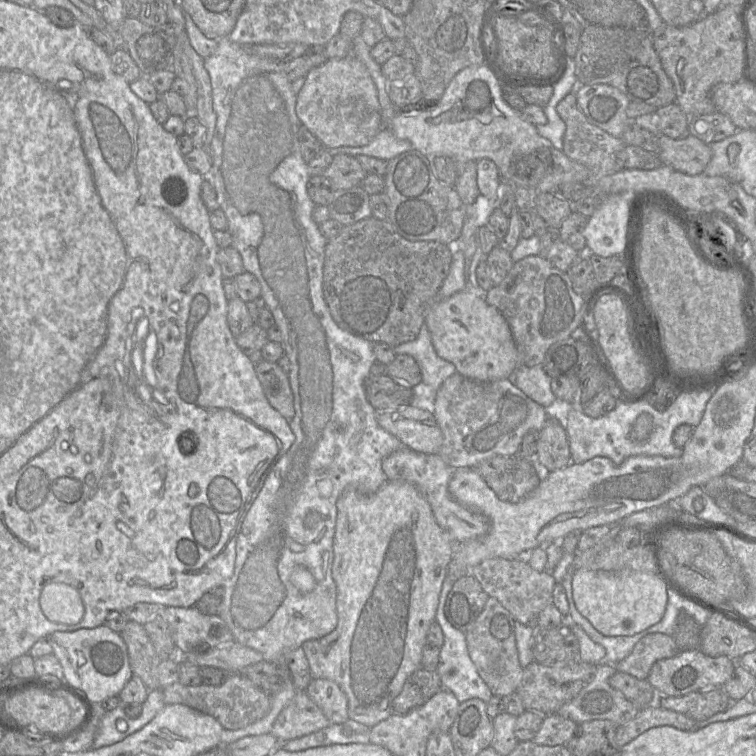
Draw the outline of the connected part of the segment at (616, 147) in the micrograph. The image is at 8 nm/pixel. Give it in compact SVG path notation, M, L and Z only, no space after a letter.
M577 87L567 94L556 107L557 113L566 126L562 152L571 160L586 166L590 170L588 183L583 184L591 184L591 182L596 182L604 176L622 170L622 165L619 163L619 152L625 144L622 139L607 133L587 120L577 105L576 93Z

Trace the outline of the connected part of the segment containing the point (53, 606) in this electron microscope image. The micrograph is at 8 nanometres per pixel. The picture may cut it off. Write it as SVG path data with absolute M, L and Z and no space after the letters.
M66 583L46 584L40 593L39 604L47 619L66 625L78 624L85 612L80 593Z

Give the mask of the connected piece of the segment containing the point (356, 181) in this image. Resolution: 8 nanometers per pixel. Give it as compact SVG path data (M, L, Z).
M337 154L333 156L330 166L323 175L330 181L334 190L346 190L360 186L367 172L356 157Z

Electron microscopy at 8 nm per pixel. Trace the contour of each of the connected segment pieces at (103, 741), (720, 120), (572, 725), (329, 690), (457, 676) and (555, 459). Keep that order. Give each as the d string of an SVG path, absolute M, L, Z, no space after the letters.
M120 700L115 709L107 711L100 719L98 731L96 732L91 749L99 749L103 746L112 745L118 741L120 742L120 739L125 737L127 723L123 719L127 719L125 713L126 704Z
M721 112L689 116L689 134L706 144L721 141L737 132L731 119Z
M558 713L544 715L542 725L532 741L545 746L565 745L574 735L577 726L575 721Z
M312 678L306 692L322 710L330 724L343 723L349 719L347 697L334 681Z
M448 577L445 578L442 584L439 603L435 615L435 620L441 626L444 634L444 643L440 647L439 664L436 672L440 676L442 687L451 691L460 703L472 698L479 698L487 703L493 694L478 674L475 664L468 655L465 632L453 627L444 614L445 601L454 585L454 582L455 581Z
M549 418L540 430L535 461L543 472L561 469L572 463L566 430L557 418Z

